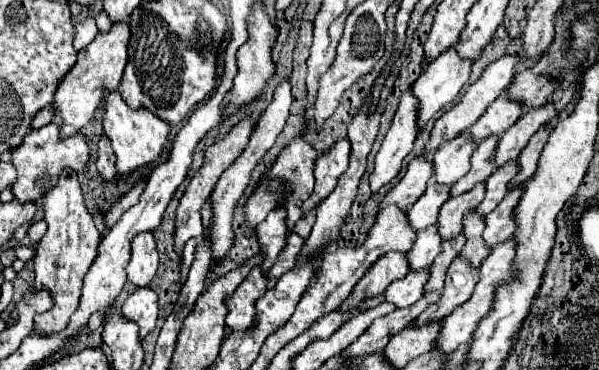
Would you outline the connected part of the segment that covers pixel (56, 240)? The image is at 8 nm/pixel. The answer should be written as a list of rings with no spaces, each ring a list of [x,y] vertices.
[[[63,171],[57,187],[45,193],[45,197],[41,199],[41,205],[45,209],[45,221],[49,229],[37,245],[35,289],[37,291],[47,289],[53,297],[53,307],[51,311],[35,317],[33,331],[39,335],[53,335],[53,333],[61,333],[69,325],[69,317],[71,313],[75,313],[79,305],[83,277],[87,275],[93,259],[97,257],[101,235],[93,223],[93,217],[85,207],[85,199],[75,171]]]

